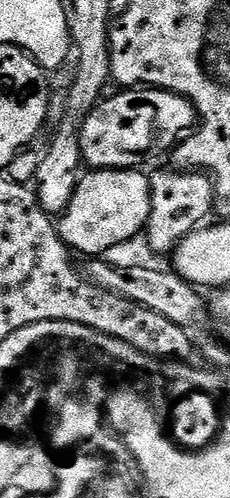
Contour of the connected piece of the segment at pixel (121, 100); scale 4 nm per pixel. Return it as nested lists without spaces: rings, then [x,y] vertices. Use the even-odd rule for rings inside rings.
[[[137,86],[117,91],[115,96],[101,99],[84,120],[80,131],[80,154],[83,163],[92,170],[123,166],[128,170],[141,167],[144,156],[157,148],[167,153],[182,140],[187,140],[198,127],[196,107],[165,88]]]

